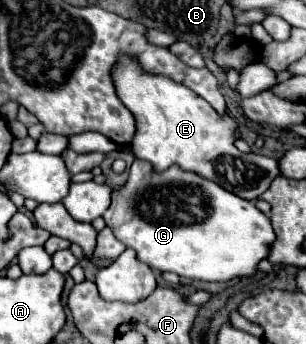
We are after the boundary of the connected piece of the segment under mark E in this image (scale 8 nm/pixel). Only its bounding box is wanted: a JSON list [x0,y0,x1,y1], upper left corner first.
[114,56,282,200]

